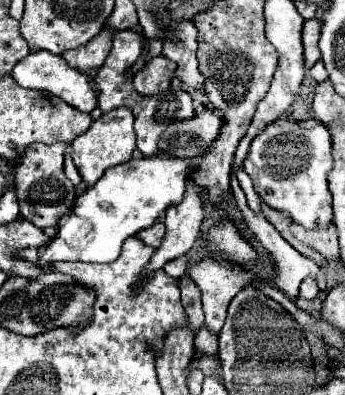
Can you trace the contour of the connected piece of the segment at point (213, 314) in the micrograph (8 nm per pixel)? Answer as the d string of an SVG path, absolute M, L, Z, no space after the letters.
M214 255L204 257L202 261L194 263L194 265L188 269L188 275L198 283L200 291L202 291L202 305L204 305L204 313L206 313L206 325L208 325L210 331L214 331L214 333L218 333L218 331L222 329L222 325L224 325L226 311L228 311L228 303L234 299L234 295L238 295L240 289L244 289L244 287L248 287L248 285L256 287L258 291L262 291L264 295L268 295L270 299L274 299L274 301L280 303L280 305L282 305L284 301L290 301L290 299L284 299L284 297L278 293L276 287L270 287L268 281L258 281L256 275L244 275L240 269L234 271L234 269L222 267Z

